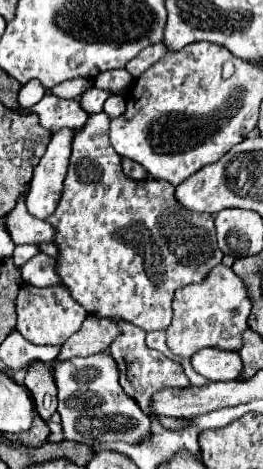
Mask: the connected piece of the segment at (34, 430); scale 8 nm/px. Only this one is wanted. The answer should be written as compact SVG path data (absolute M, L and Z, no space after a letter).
M35 415L35 417L33 417L31 429L19 433L17 439L19 439L21 445L27 445L27 447L39 447L39 445L43 445L43 443L47 441L47 435L49 435L47 423L45 423L39 415Z

